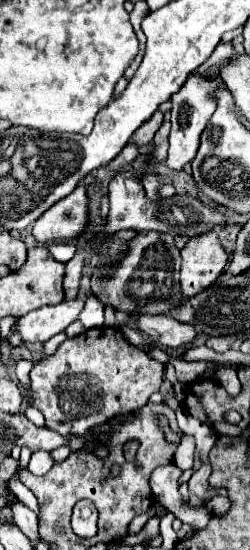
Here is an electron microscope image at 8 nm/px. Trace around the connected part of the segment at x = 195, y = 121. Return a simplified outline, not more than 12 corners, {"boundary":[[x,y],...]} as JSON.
{"boundary":[[194,73],[172,97],[166,165],[180,171],[216,109],[218,79]]}

